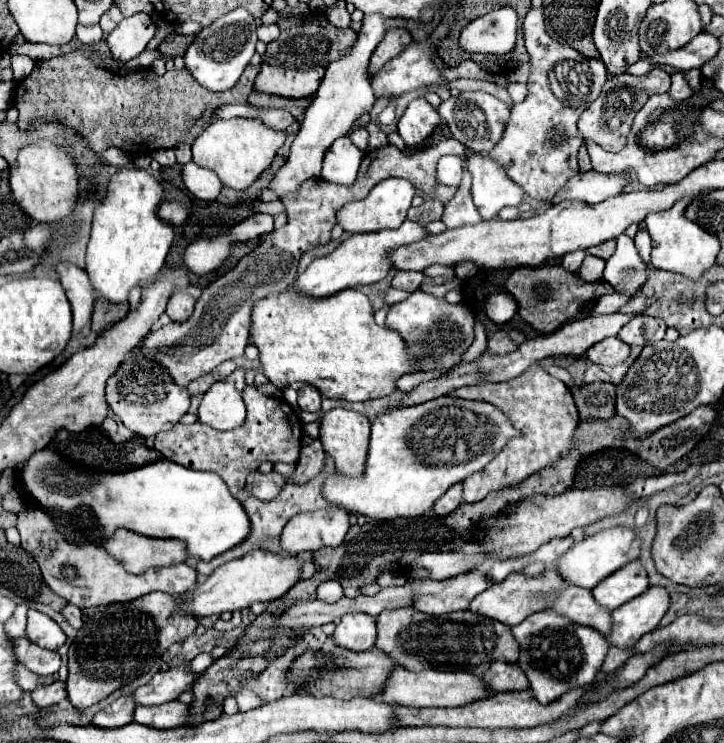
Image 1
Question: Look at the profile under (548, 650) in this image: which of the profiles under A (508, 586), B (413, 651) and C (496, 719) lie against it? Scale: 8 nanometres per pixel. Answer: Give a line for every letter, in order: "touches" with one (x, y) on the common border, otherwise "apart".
A: touches (528, 616)
B: touches (517, 643)
C: touches (561, 696)

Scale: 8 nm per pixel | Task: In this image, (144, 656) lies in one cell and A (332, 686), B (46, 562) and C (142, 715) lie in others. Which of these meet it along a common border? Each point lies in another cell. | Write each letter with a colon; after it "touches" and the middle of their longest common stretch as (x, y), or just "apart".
A: apart
B: touches (138, 597)
C: apart

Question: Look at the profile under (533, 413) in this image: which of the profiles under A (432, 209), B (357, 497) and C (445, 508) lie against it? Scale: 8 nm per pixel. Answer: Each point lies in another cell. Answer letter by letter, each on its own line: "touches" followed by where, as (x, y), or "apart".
A: apart
B: touches (506, 418)
C: touches (461, 493)

